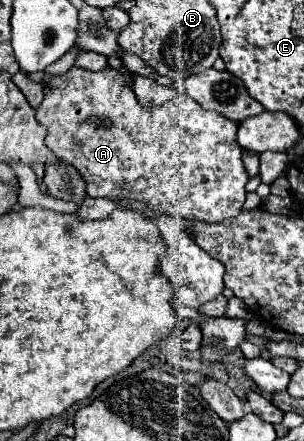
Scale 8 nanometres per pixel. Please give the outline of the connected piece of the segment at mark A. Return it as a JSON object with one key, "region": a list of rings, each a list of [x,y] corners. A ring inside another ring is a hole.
{"region":[[[72,68],[62,76],[35,72],[29,77],[44,86],[44,100],[36,110],[36,118],[48,130],[46,146],[80,172],[88,196],[134,198],[160,208],[164,214],[182,216],[186,220],[222,222],[240,214],[250,176],[242,164],[242,148],[236,142],[236,122],[230,122],[222,114],[202,110],[200,104],[184,92],[178,92],[162,106],[144,108],[128,86],[130,76],[114,68],[98,72]]]}

